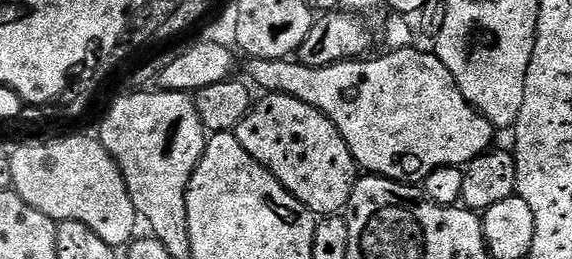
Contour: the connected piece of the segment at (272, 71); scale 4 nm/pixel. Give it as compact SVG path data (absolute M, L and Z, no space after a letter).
M407 47L397 51L386 51L386 56L377 56L374 60L370 58L354 58L351 60L341 60L338 64L332 64L326 68L308 68L306 64L294 62L292 59L284 60L254 60L250 59L248 79L254 85L265 88L266 93L283 92L287 96L294 96L303 102L307 102L311 106L315 106L333 125L335 130L339 130L339 134L343 138L343 142L347 142L347 150L351 150L353 160L357 164L358 169L364 170L366 173L374 176L386 176L388 180L400 180L402 184L420 185L426 178L431 175L437 168L455 168L458 166L468 166L472 160L478 156L485 155L494 147L493 135L495 129L493 123L486 116L482 116L480 112L476 112L471 105L465 101L463 94L457 88L455 78L451 74L451 70L447 70L447 66L443 66L443 62L432 51L416 52L416 47Z

